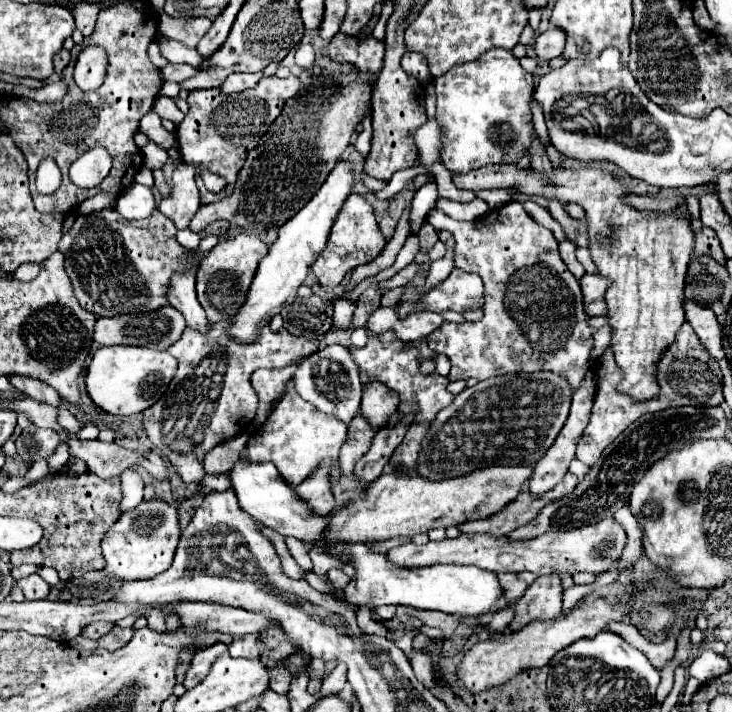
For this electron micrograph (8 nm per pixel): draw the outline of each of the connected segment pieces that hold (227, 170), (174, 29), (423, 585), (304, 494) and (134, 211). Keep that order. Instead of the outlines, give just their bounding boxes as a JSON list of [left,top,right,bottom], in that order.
[[177,76,299,204],[159,14,211,48],[335,546,503,618],[295,462,335,516],[115,182,155,220]]

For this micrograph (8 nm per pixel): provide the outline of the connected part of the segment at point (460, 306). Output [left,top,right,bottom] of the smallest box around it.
[395,268,483,318]

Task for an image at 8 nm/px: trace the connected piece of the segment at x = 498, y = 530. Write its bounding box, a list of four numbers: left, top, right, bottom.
[459,474,577,536]

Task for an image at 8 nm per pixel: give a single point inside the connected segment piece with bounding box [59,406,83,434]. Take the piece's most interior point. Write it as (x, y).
(66, 419)

